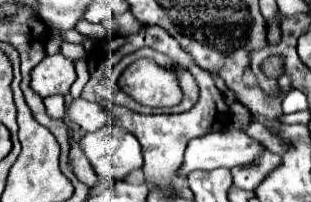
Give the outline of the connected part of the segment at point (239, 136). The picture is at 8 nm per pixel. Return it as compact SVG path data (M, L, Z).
M226 128L220 132L210 132L206 136L194 138L184 154L184 162L178 170L180 178L186 178L192 170L214 170L214 168L234 168L252 164L264 146L248 138L246 132Z

